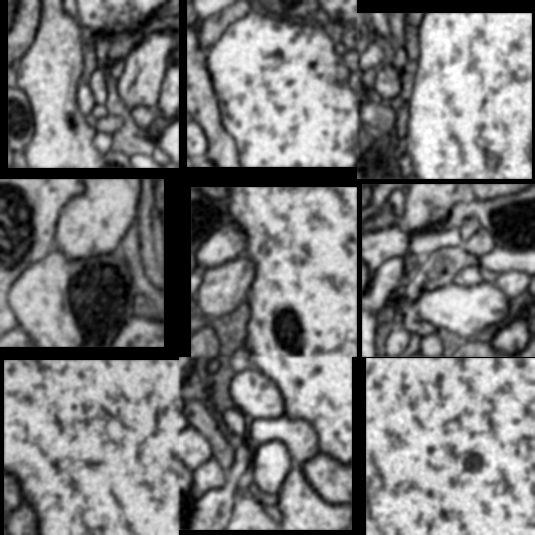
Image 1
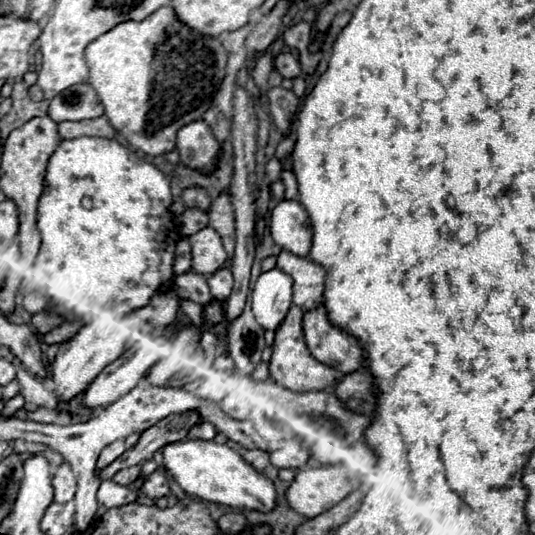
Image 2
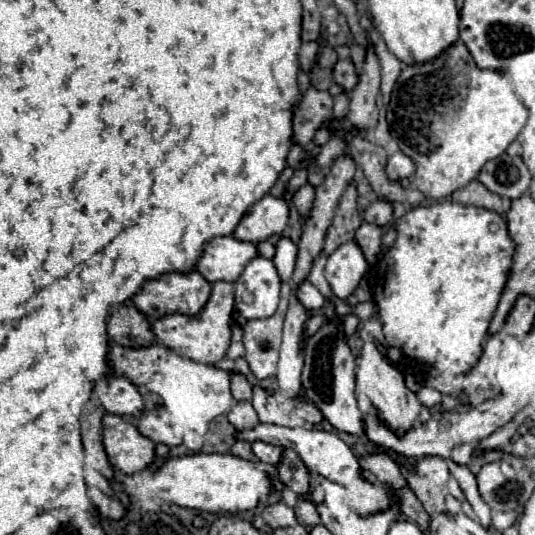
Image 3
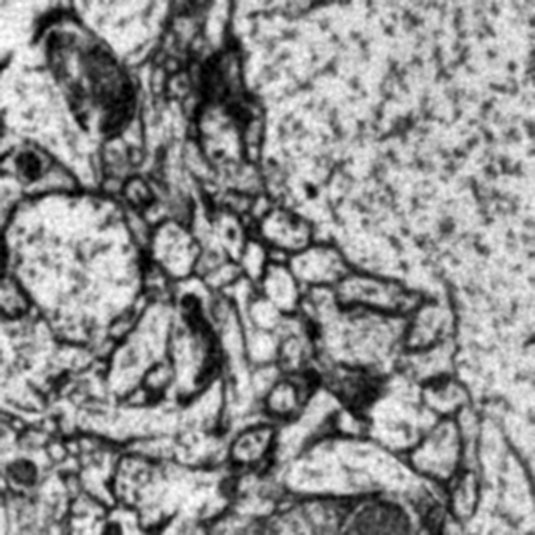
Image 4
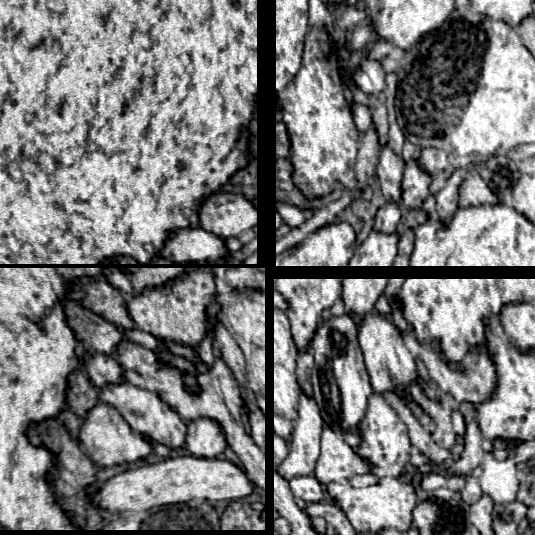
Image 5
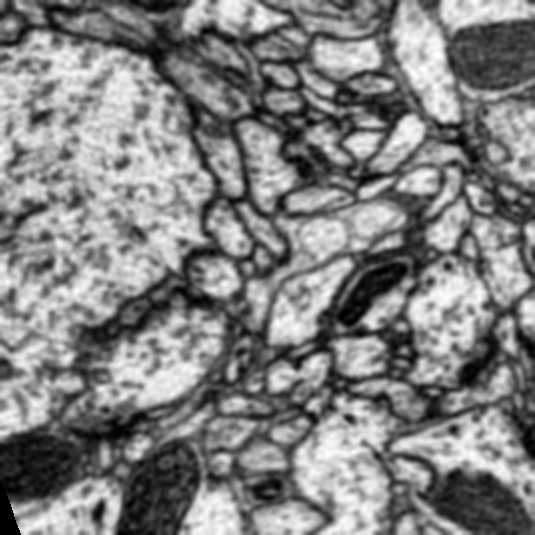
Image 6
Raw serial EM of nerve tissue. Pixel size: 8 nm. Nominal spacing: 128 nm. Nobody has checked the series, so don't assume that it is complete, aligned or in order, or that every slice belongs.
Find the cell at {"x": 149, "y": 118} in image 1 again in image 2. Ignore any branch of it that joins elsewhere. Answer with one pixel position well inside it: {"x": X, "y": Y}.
{"x": 32, "y": 391}

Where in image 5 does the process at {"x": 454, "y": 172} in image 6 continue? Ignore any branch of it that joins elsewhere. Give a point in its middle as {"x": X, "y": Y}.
{"x": 305, "y": 447}

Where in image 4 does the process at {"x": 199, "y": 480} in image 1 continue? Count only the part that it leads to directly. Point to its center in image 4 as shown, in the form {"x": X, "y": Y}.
{"x": 228, "y": 272}

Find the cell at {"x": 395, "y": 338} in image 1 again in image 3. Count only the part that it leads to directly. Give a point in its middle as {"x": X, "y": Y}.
{"x": 306, "y": 512}

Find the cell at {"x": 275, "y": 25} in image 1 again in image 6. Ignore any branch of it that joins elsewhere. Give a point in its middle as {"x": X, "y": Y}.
{"x": 345, "y": 476}

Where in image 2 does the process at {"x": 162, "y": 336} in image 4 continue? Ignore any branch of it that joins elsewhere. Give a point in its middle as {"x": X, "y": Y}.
{"x": 79, "y": 359}

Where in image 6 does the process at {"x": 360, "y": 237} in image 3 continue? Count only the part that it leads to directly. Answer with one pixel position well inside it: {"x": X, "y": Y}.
{"x": 254, "y": 385}

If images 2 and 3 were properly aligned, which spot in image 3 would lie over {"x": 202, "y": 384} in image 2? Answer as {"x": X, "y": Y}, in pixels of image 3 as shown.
{"x": 281, "y": 415}

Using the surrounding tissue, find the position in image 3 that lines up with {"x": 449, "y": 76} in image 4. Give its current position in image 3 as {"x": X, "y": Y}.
{"x": 92, "y": 64}

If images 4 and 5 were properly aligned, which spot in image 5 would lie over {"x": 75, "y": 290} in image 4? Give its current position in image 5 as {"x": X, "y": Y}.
{"x": 462, "y": 313}

